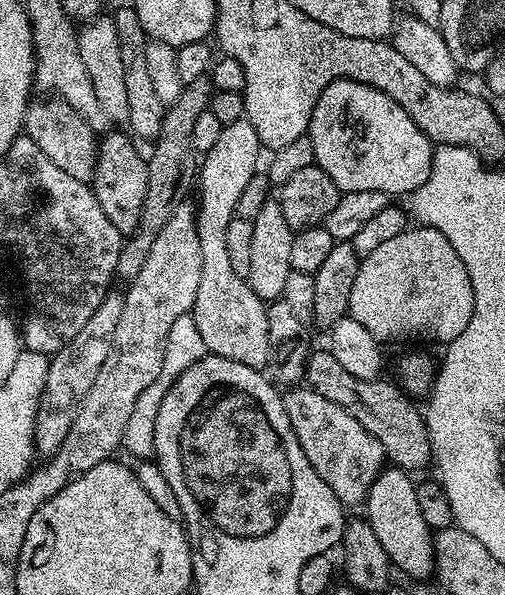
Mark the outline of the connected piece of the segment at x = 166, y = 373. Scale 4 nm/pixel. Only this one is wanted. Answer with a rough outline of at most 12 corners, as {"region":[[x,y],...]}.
{"region":[[191,315],[174,320],[160,375],[138,396],[122,446],[155,455],[164,397],[208,349]]}

